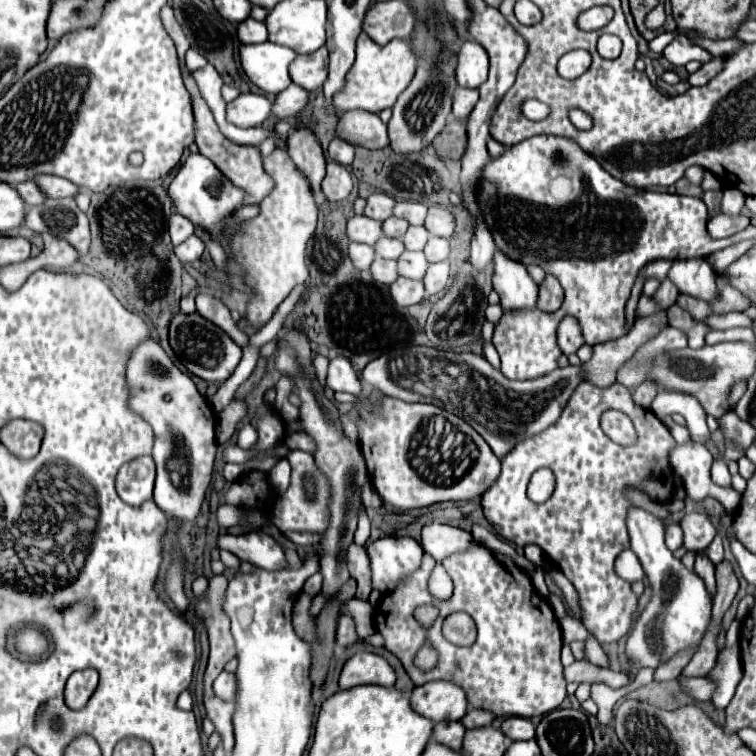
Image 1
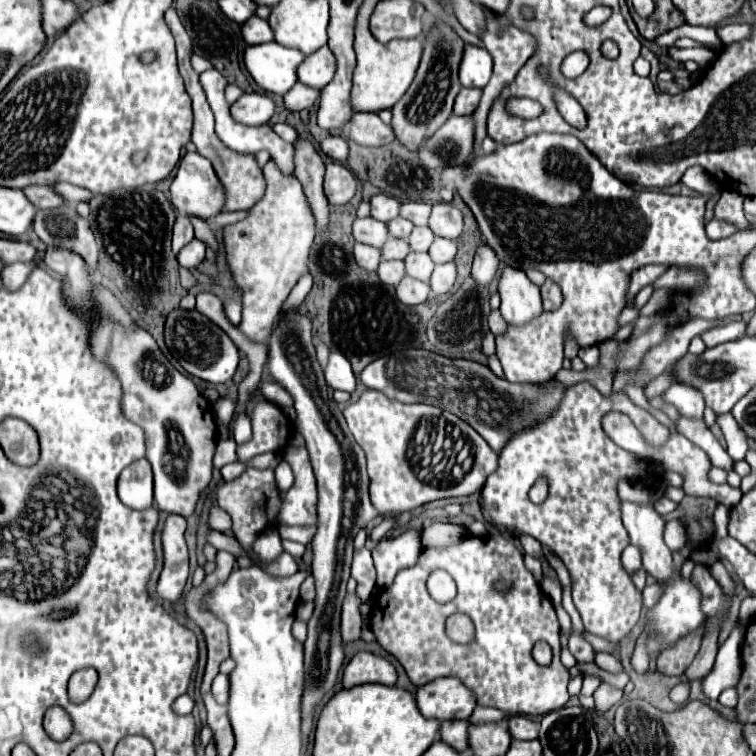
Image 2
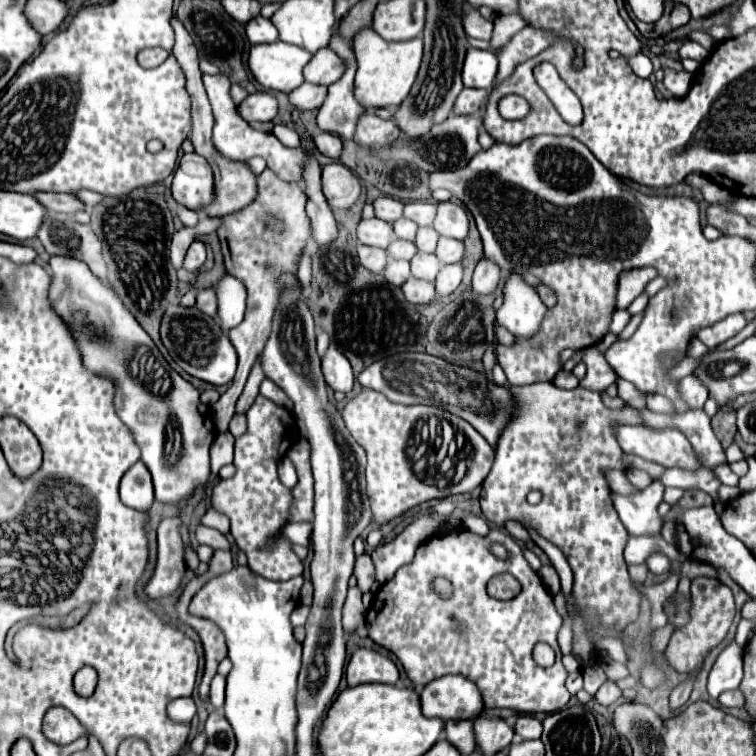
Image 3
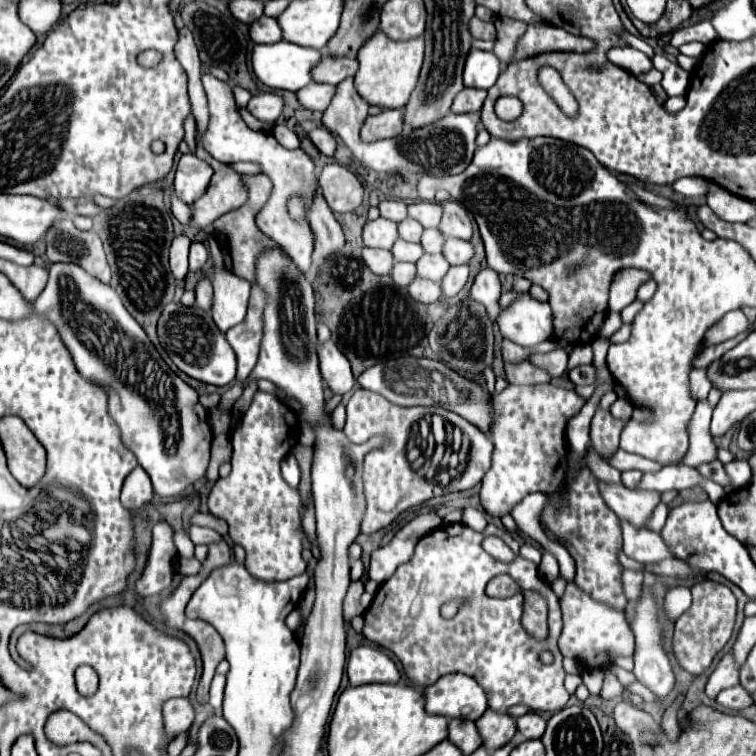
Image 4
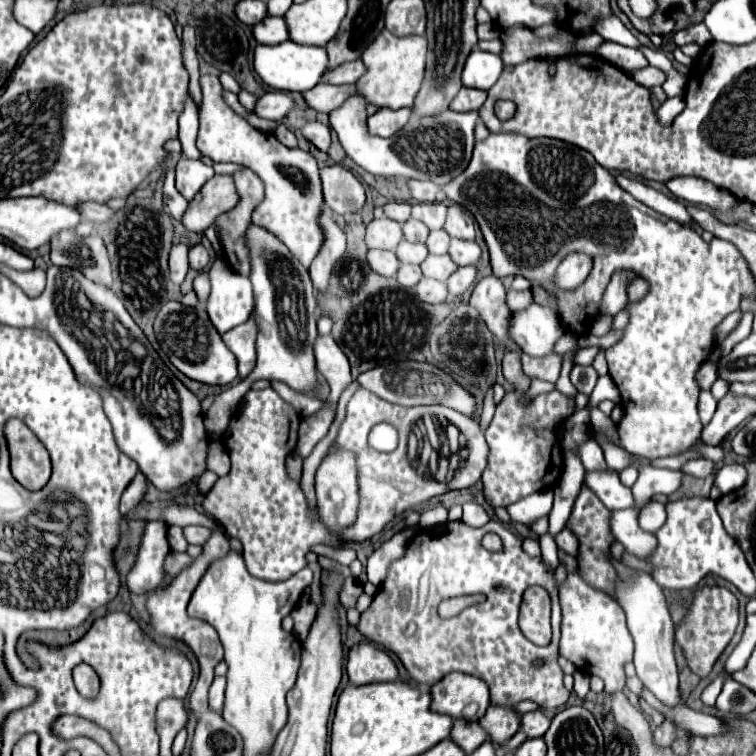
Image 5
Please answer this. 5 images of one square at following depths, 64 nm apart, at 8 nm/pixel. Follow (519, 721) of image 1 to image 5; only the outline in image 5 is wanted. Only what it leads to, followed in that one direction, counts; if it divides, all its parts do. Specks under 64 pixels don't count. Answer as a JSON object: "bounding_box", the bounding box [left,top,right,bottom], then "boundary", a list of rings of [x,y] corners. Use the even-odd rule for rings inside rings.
{"bounding_box":[520,710,550,738],"boundary":[[[534,710],[534,712],[528,712],[520,718],[520,730],[528,736],[528,738],[538,738],[538,736],[544,736],[544,732],[548,730],[550,726],[550,720],[544,716],[542,710]]]}

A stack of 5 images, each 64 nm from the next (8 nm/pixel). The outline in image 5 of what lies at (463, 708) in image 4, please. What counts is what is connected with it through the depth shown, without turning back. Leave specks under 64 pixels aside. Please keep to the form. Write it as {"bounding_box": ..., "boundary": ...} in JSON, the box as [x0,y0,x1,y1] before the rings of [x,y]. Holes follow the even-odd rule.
{"bounding_box":[430,674,490,720],"boundary":[[[446,674],[430,690],[432,712],[452,718],[480,720],[490,706],[488,686],[470,674]]]}

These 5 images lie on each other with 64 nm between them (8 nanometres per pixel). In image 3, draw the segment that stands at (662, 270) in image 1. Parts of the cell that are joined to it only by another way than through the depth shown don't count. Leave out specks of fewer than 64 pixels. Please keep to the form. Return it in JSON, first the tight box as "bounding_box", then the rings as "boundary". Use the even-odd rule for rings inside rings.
{"bounding_box":[616,266,658,309],"boundary":[[[650,266],[622,272],[618,281],[616,309],[628,308],[650,280],[656,278],[656,274],[658,272]]]}

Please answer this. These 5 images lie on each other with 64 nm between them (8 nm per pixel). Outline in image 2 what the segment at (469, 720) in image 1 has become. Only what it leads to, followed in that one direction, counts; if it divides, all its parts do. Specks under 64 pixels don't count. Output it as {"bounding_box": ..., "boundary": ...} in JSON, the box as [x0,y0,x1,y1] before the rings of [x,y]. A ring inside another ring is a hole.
{"bounding_box":[468,706,506,724],"boundary":[[[476,706],[476,710],[472,712],[472,716],[468,718],[470,724],[480,724],[480,722],[500,722],[504,720],[506,714],[494,708],[484,708],[484,706]]]}

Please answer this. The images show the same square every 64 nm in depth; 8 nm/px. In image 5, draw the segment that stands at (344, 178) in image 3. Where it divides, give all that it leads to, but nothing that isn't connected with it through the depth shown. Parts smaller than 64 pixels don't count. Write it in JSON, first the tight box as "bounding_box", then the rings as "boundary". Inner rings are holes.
{"bounding_box":[320,164,364,214],"boundary":[[[340,164],[320,170],[324,202],[336,214],[358,212],[364,206],[364,186]]]}

